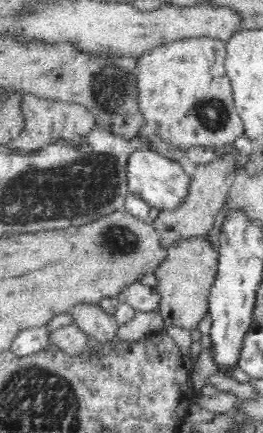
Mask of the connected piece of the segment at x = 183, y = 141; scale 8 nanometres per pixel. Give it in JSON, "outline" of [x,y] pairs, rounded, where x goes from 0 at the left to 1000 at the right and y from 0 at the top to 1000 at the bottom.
{"outline":[[[791,85],[696,88],[548,122],[517,155],[532,254],[544,256],[551,289],[643,342],[707,346],[707,367],[741,379],[810,372],[829,351],[882,342],[890,326],[932,307],[890,238],[882,194],[856,152],[859,132],[852,97]]]}

